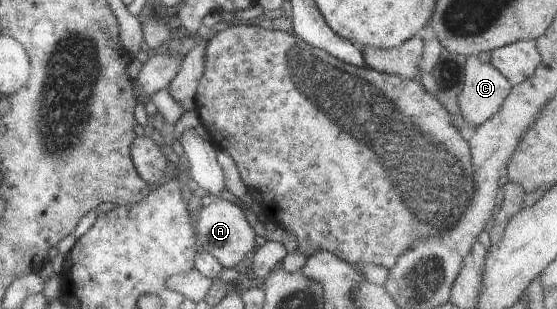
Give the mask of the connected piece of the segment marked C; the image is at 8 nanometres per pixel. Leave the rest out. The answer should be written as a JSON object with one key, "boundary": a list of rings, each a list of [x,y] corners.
{"boundary":[[[470,56],[465,63],[465,81],[457,104],[463,121],[481,126],[494,117],[511,90],[511,83],[490,62]]]}

